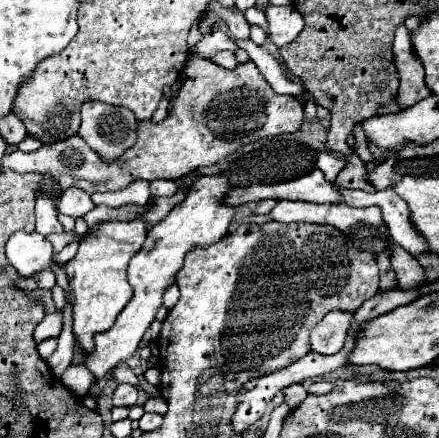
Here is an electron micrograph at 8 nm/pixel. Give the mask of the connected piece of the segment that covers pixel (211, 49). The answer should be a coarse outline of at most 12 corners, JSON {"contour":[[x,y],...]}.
{"contour":[[224,31],[204,35],[192,55],[208,59],[238,45]]}

